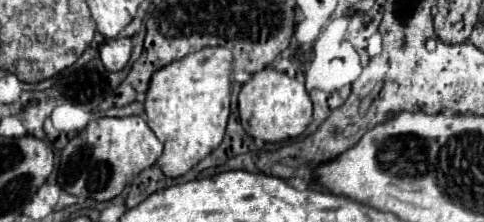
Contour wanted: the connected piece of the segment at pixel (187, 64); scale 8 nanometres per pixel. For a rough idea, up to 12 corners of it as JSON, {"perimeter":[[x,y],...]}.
{"perimeter":[[206,47],[151,75],[157,165],[185,175],[219,147],[231,63]]}

